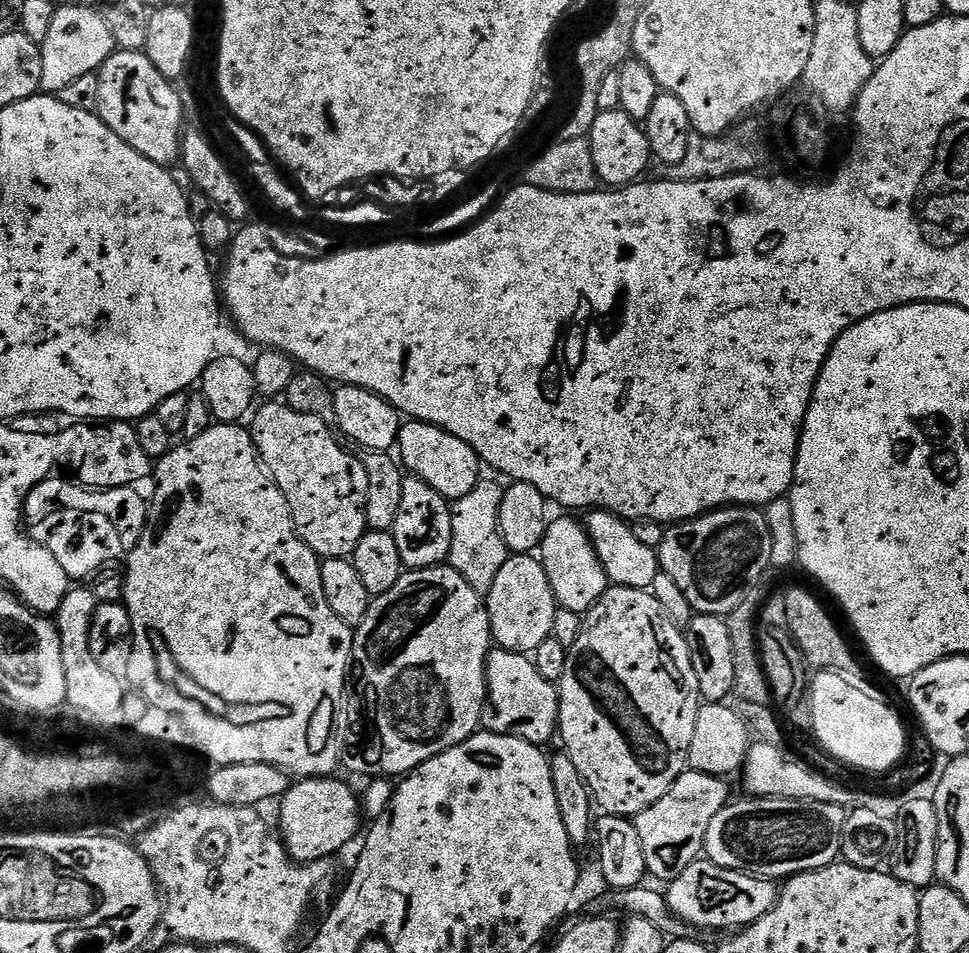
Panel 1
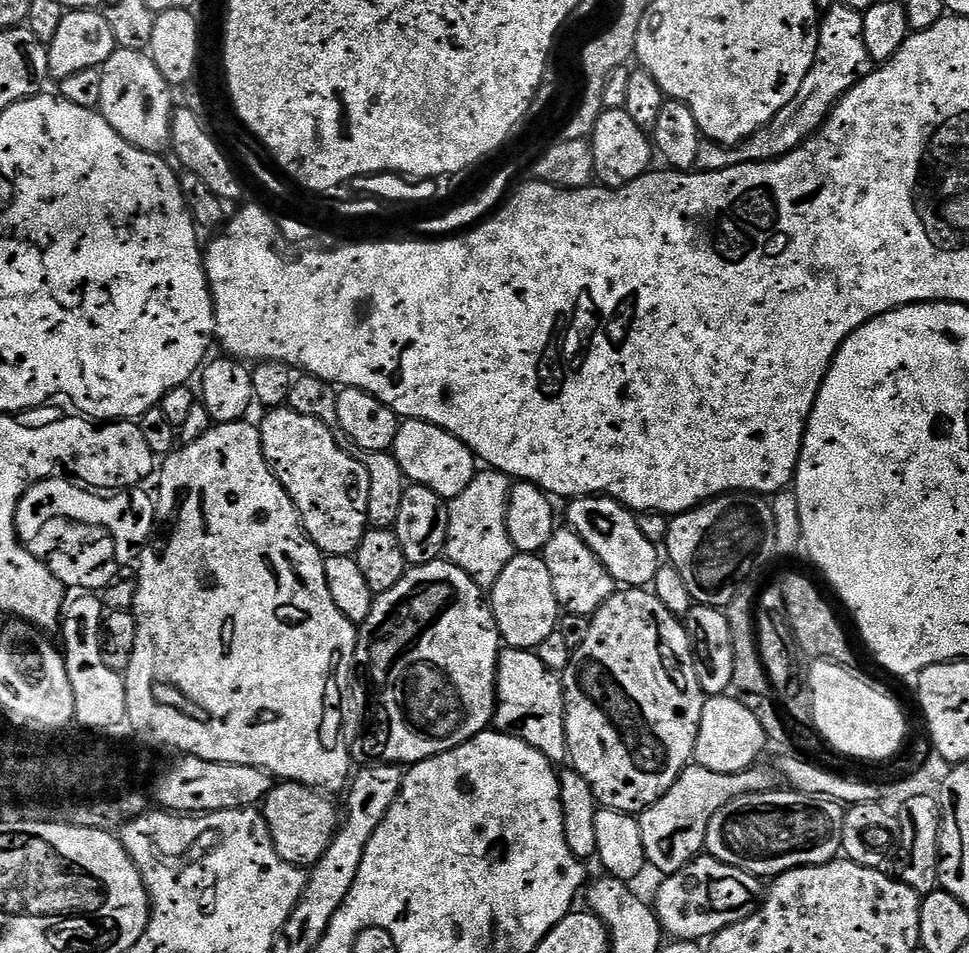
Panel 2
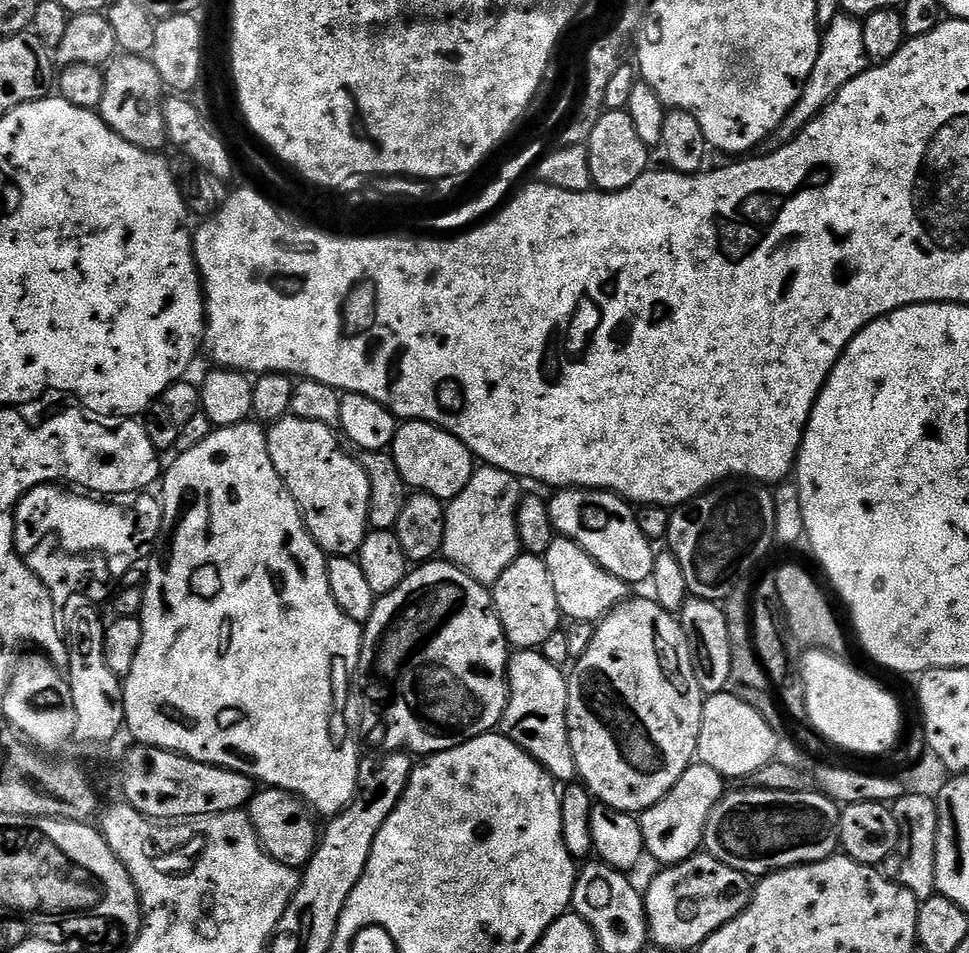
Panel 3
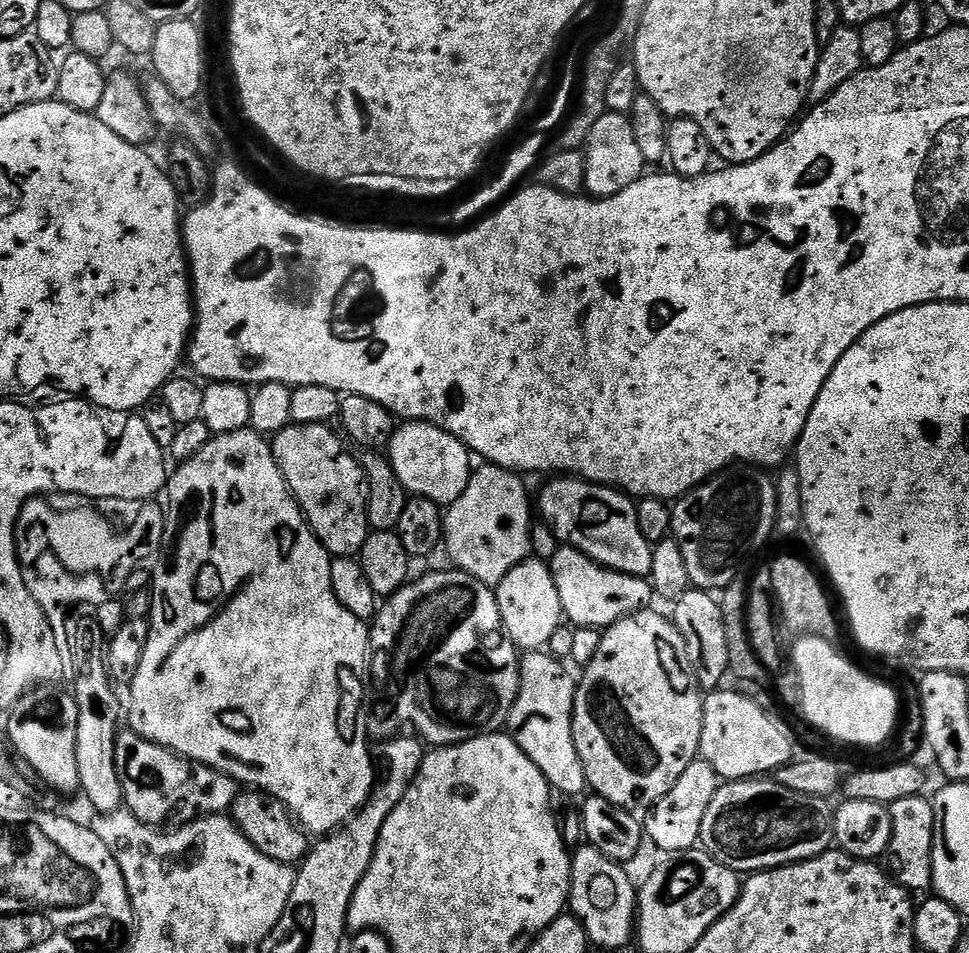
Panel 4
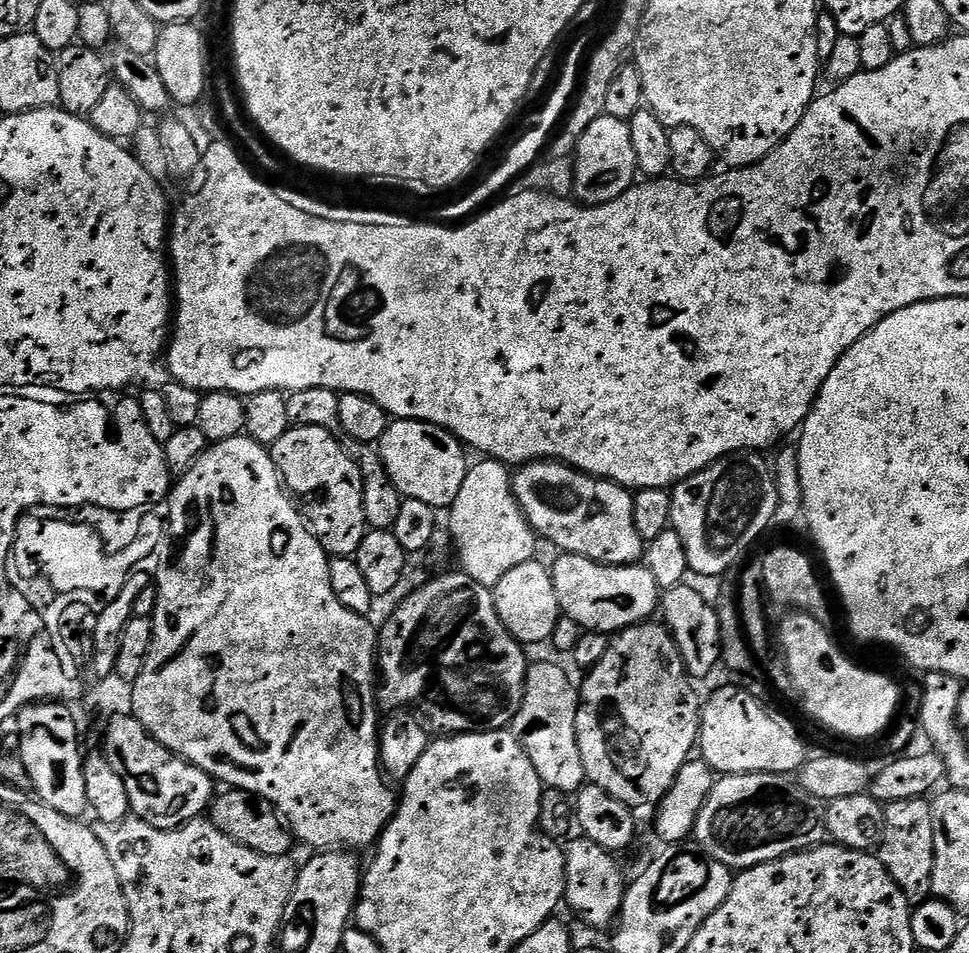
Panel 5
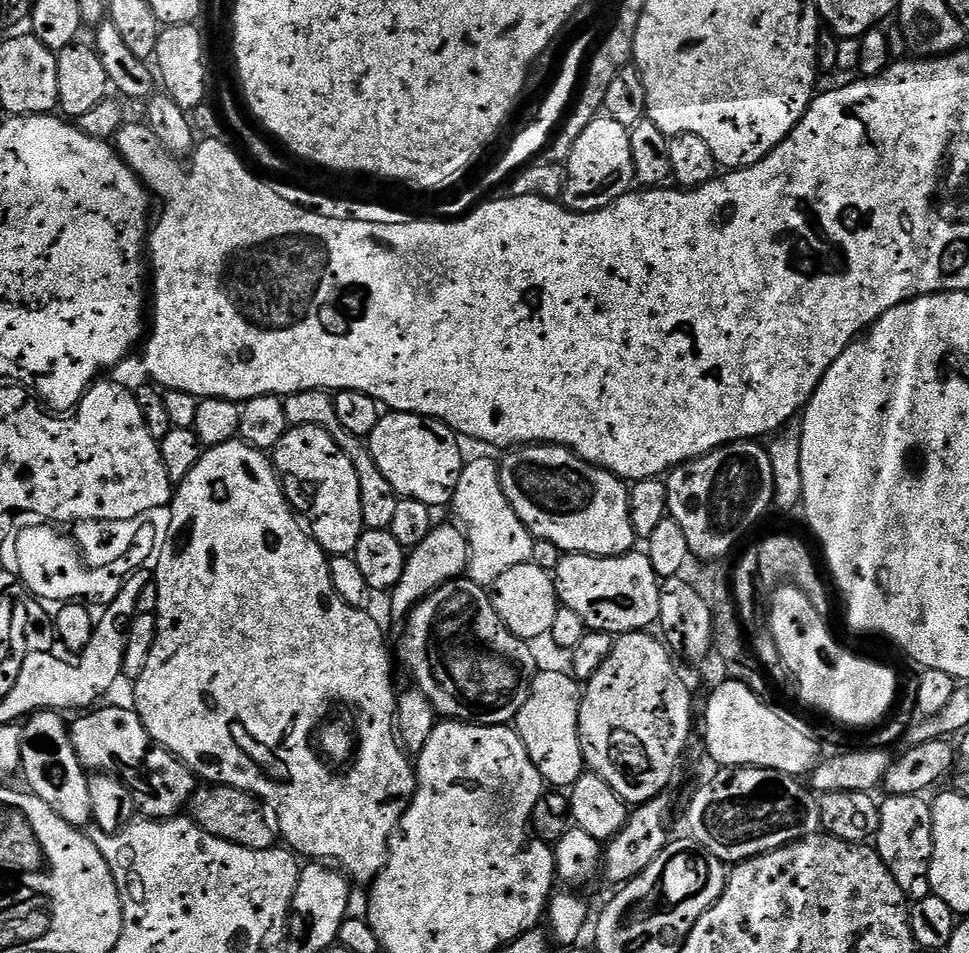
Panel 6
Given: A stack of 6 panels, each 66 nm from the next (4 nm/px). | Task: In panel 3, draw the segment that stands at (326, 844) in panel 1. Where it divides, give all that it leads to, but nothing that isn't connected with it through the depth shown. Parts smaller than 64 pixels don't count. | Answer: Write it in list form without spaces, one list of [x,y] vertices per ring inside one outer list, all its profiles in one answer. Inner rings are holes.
[[[261,787],[253,795],[246,811],[264,852],[270,854],[270,858],[274,858],[282,866],[303,869],[308,859],[316,853],[318,828],[316,832],[315,826],[312,825],[313,817],[306,811],[304,801],[293,796],[291,792],[283,792],[281,788]]]

